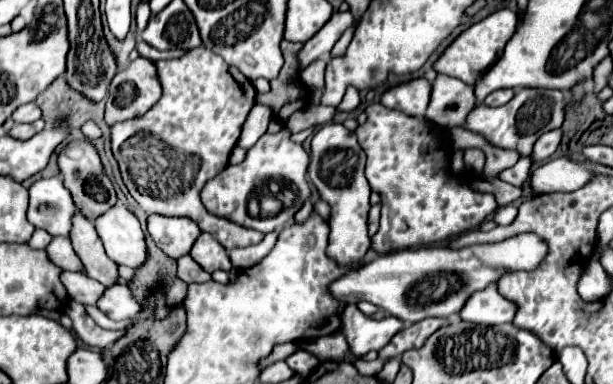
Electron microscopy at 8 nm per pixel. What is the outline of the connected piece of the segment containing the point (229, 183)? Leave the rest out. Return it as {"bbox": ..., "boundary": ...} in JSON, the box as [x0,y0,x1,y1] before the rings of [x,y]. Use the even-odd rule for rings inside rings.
{"bbox":[200,129,310,233],"boundary":[[[284,129],[276,135],[264,133],[258,139],[258,143],[252,149],[248,149],[246,159],[242,163],[228,165],[222,173],[218,173],[214,179],[210,179],[204,185],[204,189],[200,191],[200,199],[202,199],[202,205],[206,207],[206,211],[210,211],[212,215],[224,217],[224,219],[228,219],[236,225],[242,225],[242,227],[250,227],[250,229],[256,229],[256,231],[270,233],[274,229],[282,229],[284,225],[288,225],[292,215],[310,197],[310,185],[306,181],[306,167],[308,167],[308,153],[302,149],[302,145],[290,141],[290,131],[288,129]],[[276,179],[282,179],[284,183],[290,185],[290,189],[296,195],[294,203],[290,207],[280,209],[276,215],[266,215],[266,217],[250,215],[248,203],[250,203],[250,197],[254,197],[252,193],[262,189],[262,183],[276,181]]]}

